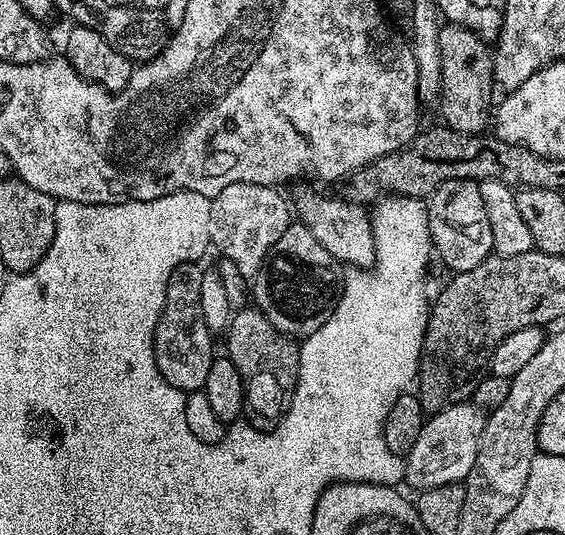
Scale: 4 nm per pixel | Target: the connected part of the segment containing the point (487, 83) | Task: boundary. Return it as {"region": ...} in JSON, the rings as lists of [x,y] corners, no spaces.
{"region":[[[454,24],[444,25],[440,29],[439,43],[441,44],[441,88],[439,89],[437,109],[443,113],[442,121],[449,129],[462,134],[482,134],[488,129],[489,119],[493,114],[491,90],[493,91],[495,63],[493,61],[492,47],[480,34],[474,34],[469,28]]]}

